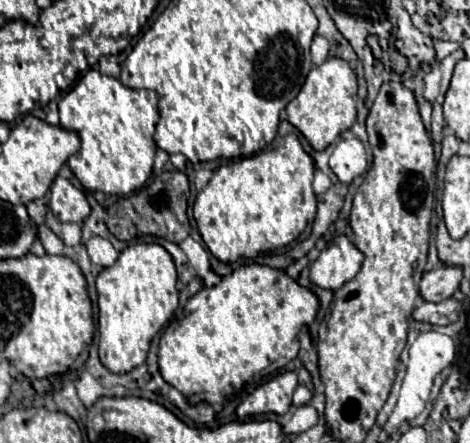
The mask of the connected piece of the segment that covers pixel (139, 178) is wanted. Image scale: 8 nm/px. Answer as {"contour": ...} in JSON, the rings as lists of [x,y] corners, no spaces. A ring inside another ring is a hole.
{"contour":[[[87,70],[79,82],[59,100],[60,125],[79,136],[81,148],[67,164],[83,190],[125,196],[139,190],[151,176],[155,142],[153,132],[159,120],[157,92],[125,88],[117,78]]]}

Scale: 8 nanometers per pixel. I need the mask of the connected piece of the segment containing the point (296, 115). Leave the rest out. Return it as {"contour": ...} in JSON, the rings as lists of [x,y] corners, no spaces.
{"contour":[[[327,58],[321,66],[313,66],[311,68],[311,72],[307,74],[307,80],[305,80],[301,92],[297,94],[295,100],[291,100],[287,104],[285,112],[287,112],[287,120],[307,138],[307,142],[315,150],[325,150],[329,144],[335,142],[335,138],[339,138],[341,132],[345,132],[347,128],[351,128],[355,124],[355,118],[357,118],[355,104],[357,104],[357,76],[355,76],[355,72],[351,70],[351,66],[345,60],[341,60],[341,58]]]}

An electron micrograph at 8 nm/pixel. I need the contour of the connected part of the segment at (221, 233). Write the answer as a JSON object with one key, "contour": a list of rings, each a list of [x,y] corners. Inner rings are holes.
{"contour":[[[287,134],[281,146],[267,148],[231,166],[219,166],[193,204],[193,218],[209,252],[219,262],[233,264],[245,258],[245,244],[259,254],[269,254],[299,240],[317,214],[317,198],[311,188],[313,172],[311,156],[293,134]]]}

